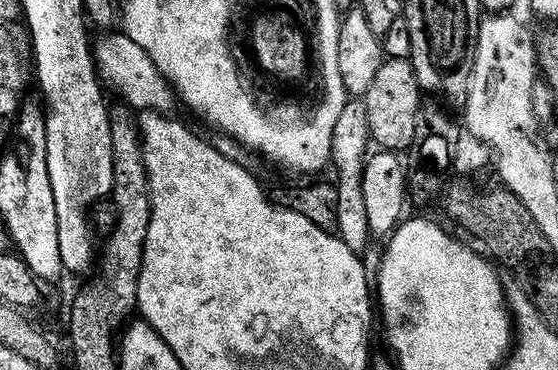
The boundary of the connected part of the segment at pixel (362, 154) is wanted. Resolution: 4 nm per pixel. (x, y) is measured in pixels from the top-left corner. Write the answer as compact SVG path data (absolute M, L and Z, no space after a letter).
M351 98L344 104L343 111L339 114L338 121L335 122L335 129L332 130L330 163L338 171L337 194L333 196L336 212L336 231L344 245L358 254L364 253L363 250L367 240L371 238L362 192L362 170L367 158L367 146L369 147L370 142L371 137L369 135L369 123L367 122L364 99Z

